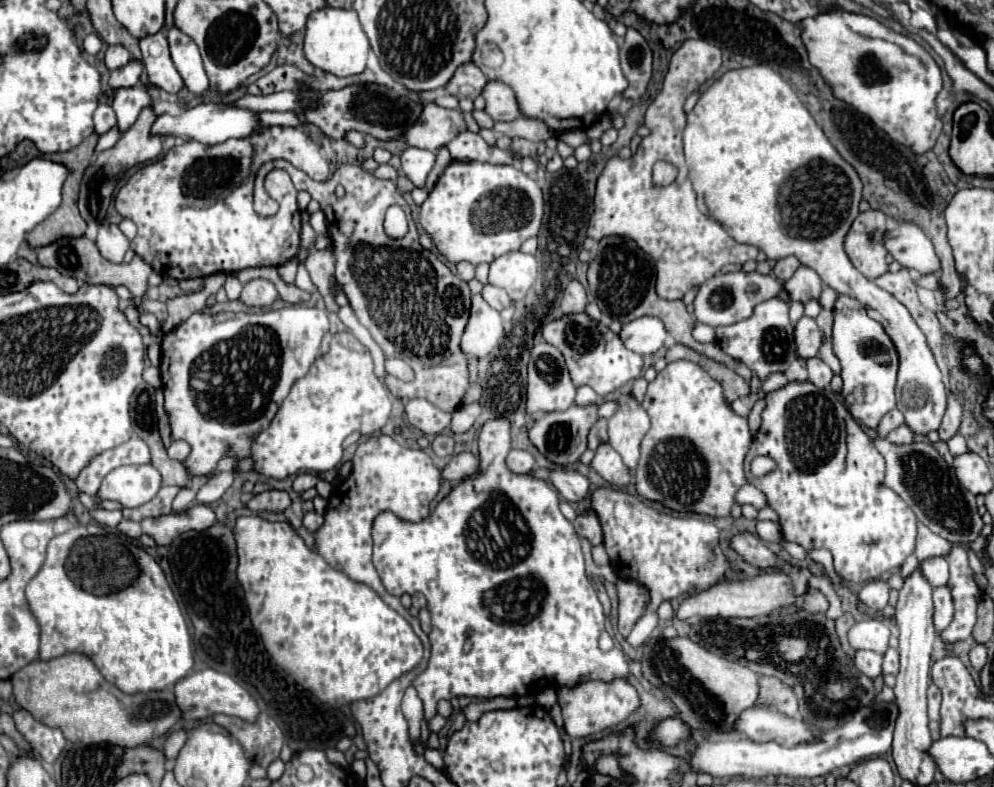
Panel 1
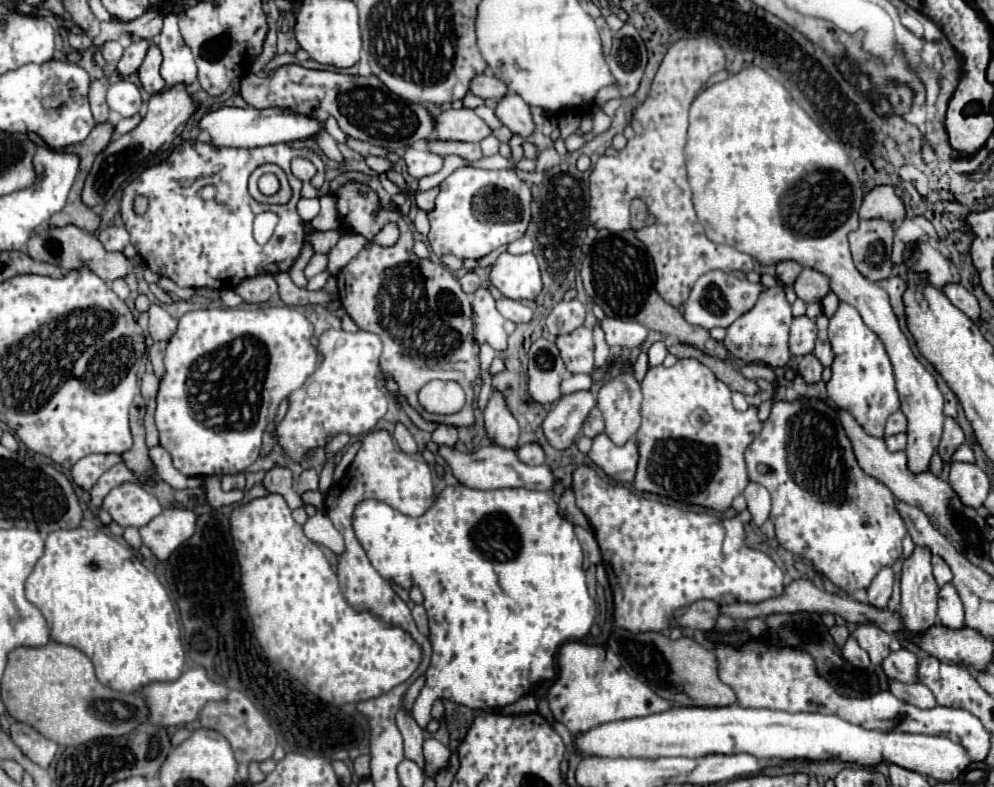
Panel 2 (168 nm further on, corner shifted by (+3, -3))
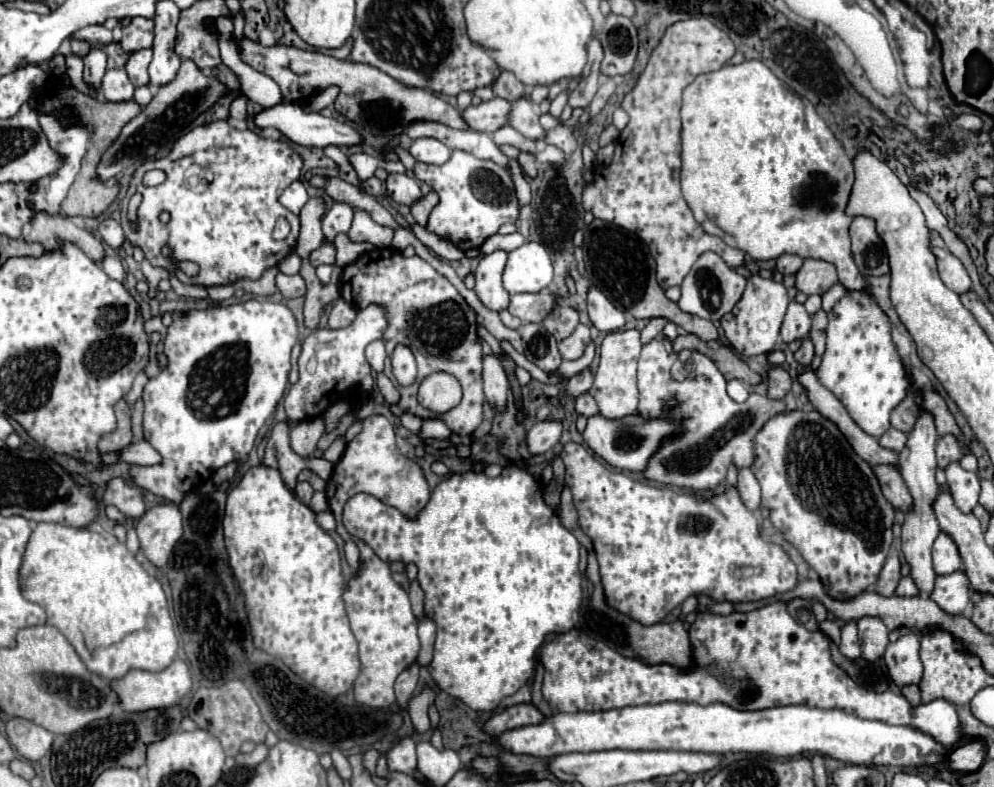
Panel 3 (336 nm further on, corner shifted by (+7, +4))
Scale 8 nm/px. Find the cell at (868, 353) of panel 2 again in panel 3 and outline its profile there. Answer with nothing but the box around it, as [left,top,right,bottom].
[815,291,911,437]

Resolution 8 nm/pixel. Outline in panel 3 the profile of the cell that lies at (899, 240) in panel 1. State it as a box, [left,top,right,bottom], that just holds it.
[933,249,971,295]

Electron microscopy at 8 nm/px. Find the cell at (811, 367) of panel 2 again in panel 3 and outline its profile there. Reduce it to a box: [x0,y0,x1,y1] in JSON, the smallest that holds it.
[793,337,813,367]

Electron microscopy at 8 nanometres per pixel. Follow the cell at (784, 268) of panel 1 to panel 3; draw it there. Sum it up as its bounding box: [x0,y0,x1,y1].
[777,255,803,275]

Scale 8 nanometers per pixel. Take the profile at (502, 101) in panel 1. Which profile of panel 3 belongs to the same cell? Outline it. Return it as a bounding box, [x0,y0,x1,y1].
[509,99,547,141]

